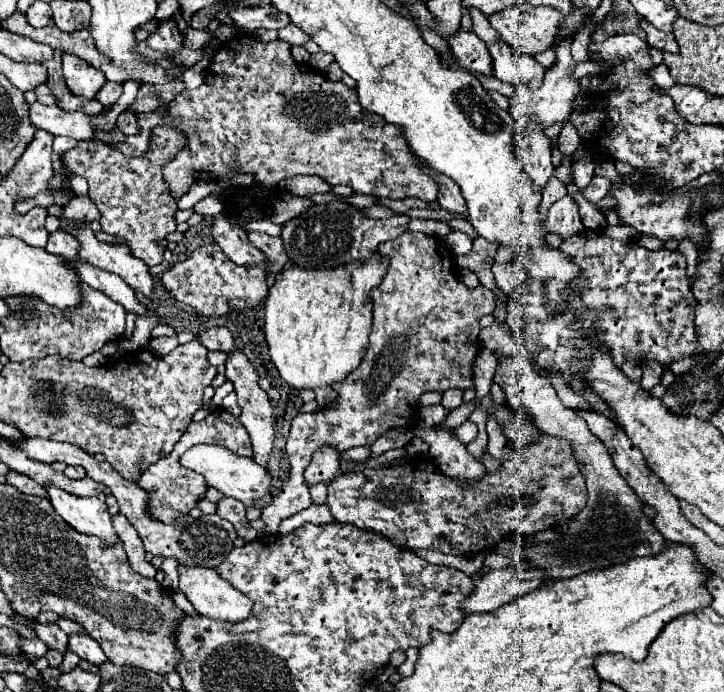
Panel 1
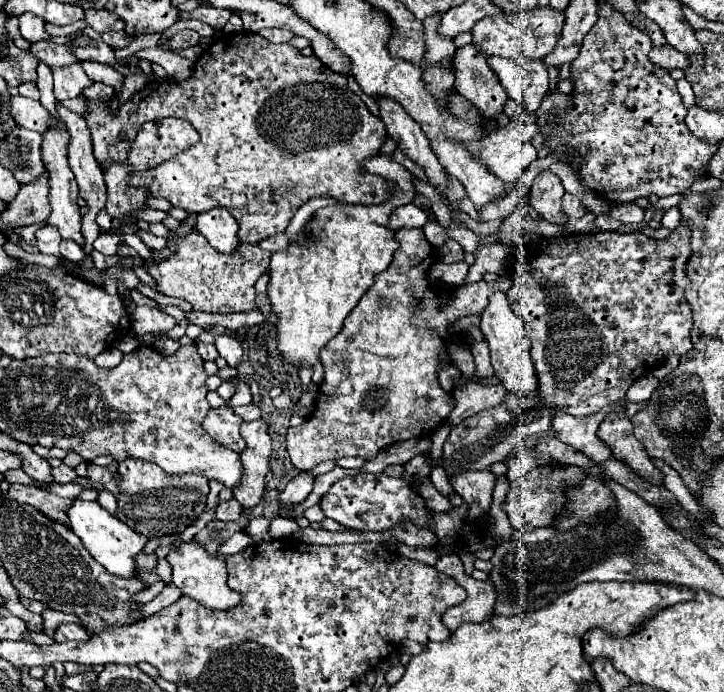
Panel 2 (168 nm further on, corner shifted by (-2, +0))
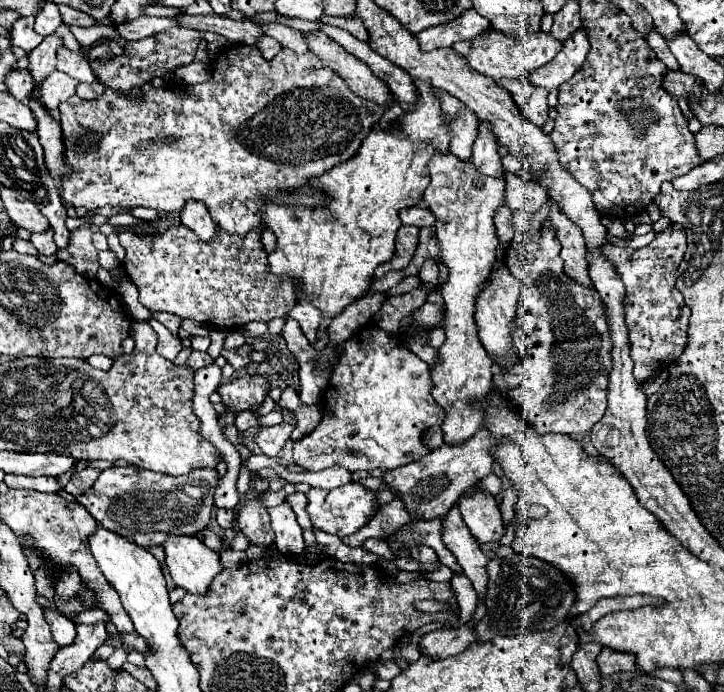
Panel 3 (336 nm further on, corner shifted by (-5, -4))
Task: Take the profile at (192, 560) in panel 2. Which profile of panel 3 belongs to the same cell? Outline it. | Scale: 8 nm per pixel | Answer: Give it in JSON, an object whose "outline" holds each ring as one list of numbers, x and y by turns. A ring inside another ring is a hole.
{"outline":[[193,535,167,537,161,547,165,551,165,565,175,585,193,595,203,595,213,577,221,571,219,555]]}

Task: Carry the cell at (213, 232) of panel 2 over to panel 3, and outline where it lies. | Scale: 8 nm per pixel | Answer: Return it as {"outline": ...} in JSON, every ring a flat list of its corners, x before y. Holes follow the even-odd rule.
{"outline":[[187,201,185,207,181,209,181,223,189,229,193,229,203,241,209,241,215,235,215,221,211,219,207,207,199,201]]}

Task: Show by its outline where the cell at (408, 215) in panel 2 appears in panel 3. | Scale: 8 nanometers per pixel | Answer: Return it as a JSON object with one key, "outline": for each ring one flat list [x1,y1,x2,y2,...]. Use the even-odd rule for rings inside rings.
{"outline":[[407,207,407,209,401,209,399,213,403,225,413,225,413,227,433,227,435,225,435,215,427,209,427,207]]}

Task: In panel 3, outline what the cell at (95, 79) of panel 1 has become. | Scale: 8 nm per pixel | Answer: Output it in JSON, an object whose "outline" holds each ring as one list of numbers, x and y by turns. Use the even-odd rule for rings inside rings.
{"outline":[[53,71,31,91,31,99,35,97,45,109,57,109,57,105,75,95,75,85,75,79,67,77,65,73]]}

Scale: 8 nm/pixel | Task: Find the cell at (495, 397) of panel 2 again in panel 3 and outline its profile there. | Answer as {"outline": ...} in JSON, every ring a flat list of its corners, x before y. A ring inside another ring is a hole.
{"outline":[[427,427,423,433,423,441,429,449,437,449,443,445,443,431,439,427]]}

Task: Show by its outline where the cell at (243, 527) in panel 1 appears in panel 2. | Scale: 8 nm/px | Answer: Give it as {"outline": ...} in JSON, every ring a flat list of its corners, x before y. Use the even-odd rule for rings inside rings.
{"outline":[[230,499,230,501,222,501,218,507,216,507,216,519,222,519,222,521,238,521,240,519,240,503,236,499]]}

